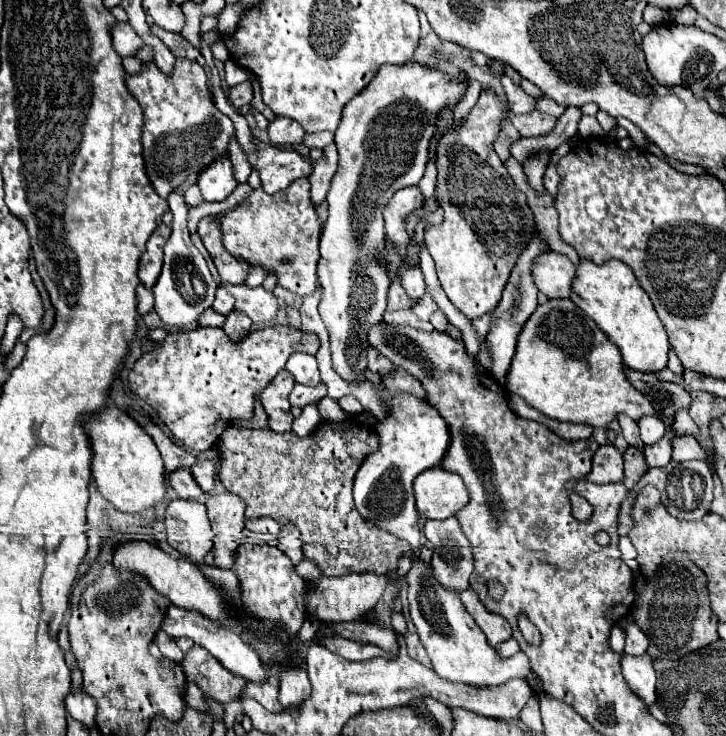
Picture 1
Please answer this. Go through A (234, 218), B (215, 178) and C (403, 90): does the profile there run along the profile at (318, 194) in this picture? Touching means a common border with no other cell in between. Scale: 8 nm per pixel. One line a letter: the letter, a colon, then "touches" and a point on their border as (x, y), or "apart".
A: touches (309, 193)
B: apart
C: touches (336, 169)

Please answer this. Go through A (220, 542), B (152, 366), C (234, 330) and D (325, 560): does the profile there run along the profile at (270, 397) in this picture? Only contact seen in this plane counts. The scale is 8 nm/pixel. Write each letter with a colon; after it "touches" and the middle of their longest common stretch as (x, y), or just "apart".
A: apart
B: touches (273, 378)
C: apart
D: touches (277, 432)

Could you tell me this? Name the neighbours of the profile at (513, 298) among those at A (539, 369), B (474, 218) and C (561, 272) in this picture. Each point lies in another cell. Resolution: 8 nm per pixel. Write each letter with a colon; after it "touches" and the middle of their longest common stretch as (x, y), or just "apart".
A: touches (514, 344)
B: touches (511, 271)
C: touches (530, 271)

